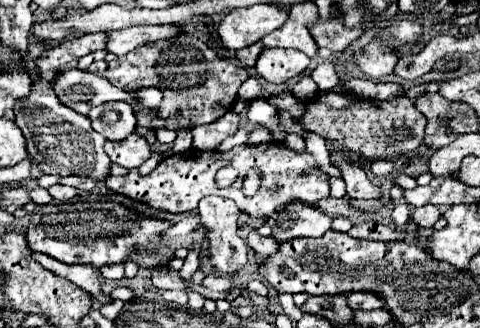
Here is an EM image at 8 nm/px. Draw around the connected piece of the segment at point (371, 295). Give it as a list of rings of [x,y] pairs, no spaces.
[[[368,290],[350,292],[350,296],[348,296],[348,306],[350,306],[350,308],[374,310],[374,308],[382,308],[384,304],[386,304],[386,302],[384,302],[376,292],[368,292]]]

